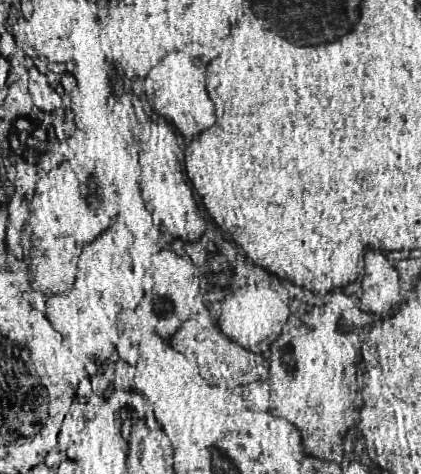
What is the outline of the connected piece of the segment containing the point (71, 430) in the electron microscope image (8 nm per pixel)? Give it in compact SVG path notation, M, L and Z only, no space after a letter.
M76 395L76 399L72 401L72 405L68 409L66 421L64 421L64 425L60 429L60 437L58 437L58 449L62 449L62 453L64 453L64 449L68 449L76 441L76 437L80 435L80 431L86 425L86 417L84 417L84 411L82 411L84 403L86 401Z

